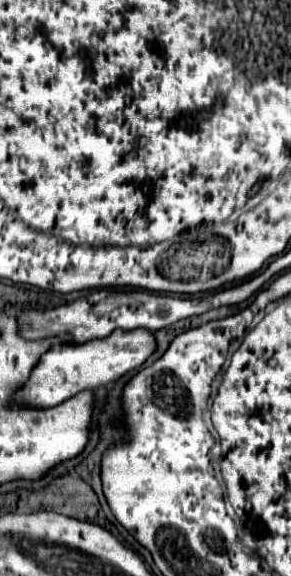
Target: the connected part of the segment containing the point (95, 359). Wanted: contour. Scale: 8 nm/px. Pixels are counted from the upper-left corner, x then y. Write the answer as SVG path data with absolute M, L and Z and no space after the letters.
M136 328L132 332L114 330L104 340L90 340L84 344L72 344L72 346L54 346L40 358L28 382L18 392L18 400L20 402L24 400L24 406L30 404L36 408L58 406L82 390L100 388L108 382L122 378L130 370L140 368L156 350L156 346L158 346L156 336L146 328L140 328L140 330Z

